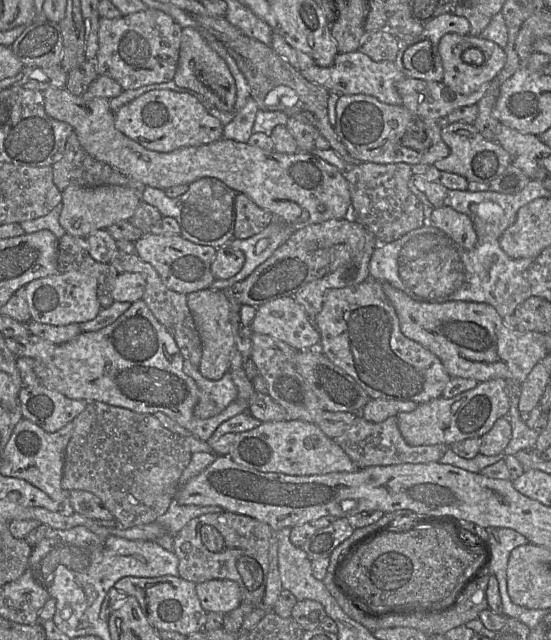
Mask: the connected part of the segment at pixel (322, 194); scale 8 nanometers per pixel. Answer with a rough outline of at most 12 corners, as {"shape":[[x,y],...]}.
{"shape":[[43,91],[96,160],[152,188],[204,177],[294,227],[351,214],[349,185],[312,152],[221,138],[148,150],[109,99]]}

